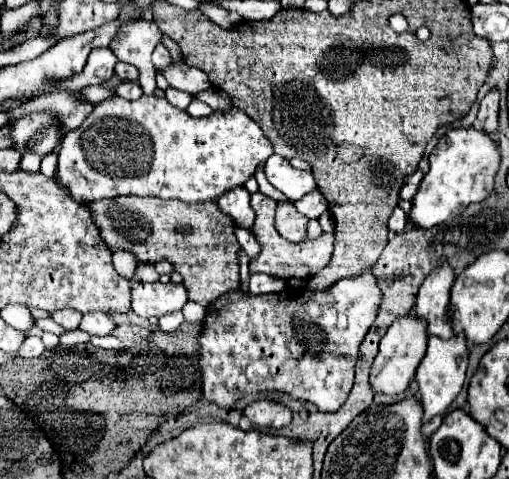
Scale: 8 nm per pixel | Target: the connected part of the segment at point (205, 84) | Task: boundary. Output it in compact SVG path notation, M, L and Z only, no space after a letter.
M175 62L171 64L169 68L163 70L163 76L167 78L167 82L177 88L177 90L183 90L191 96L195 96L197 92L203 92L207 90L211 84L209 84L209 78L199 72L199 68L191 68L183 62Z

